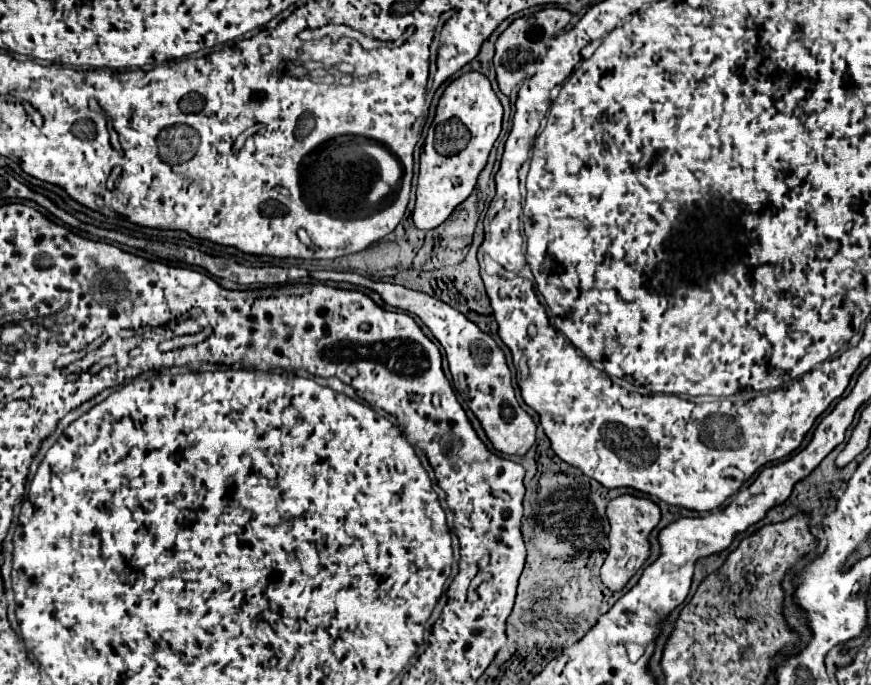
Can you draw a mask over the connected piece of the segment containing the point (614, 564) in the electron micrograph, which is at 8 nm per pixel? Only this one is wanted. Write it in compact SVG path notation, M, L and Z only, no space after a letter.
M621 495L607 503L607 519L611 525L611 531L607 537L611 547L609 547L607 559L601 567L601 579L611 591L619 591L631 579L631 575L635 575L635 571L645 563L645 559L649 555L647 535L659 523L661 511L659 511L657 503L653 503L649 497Z

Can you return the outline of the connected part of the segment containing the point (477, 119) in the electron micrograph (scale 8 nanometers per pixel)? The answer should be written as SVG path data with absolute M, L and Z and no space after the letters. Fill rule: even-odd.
M469 71L455 81L451 81L437 105L437 117L428 130L425 147L421 153L421 169L417 181L417 203L413 211L413 221L419 229L429 231L441 225L453 209L465 201L475 189L477 177L487 163L489 151L501 133L503 105L493 91L489 79L479 71ZM459 117L459 119L457 119ZM439 123L465 123L455 125L453 131L435 131ZM471 139L471 141L469 141ZM449 145L453 149L449 149Z

